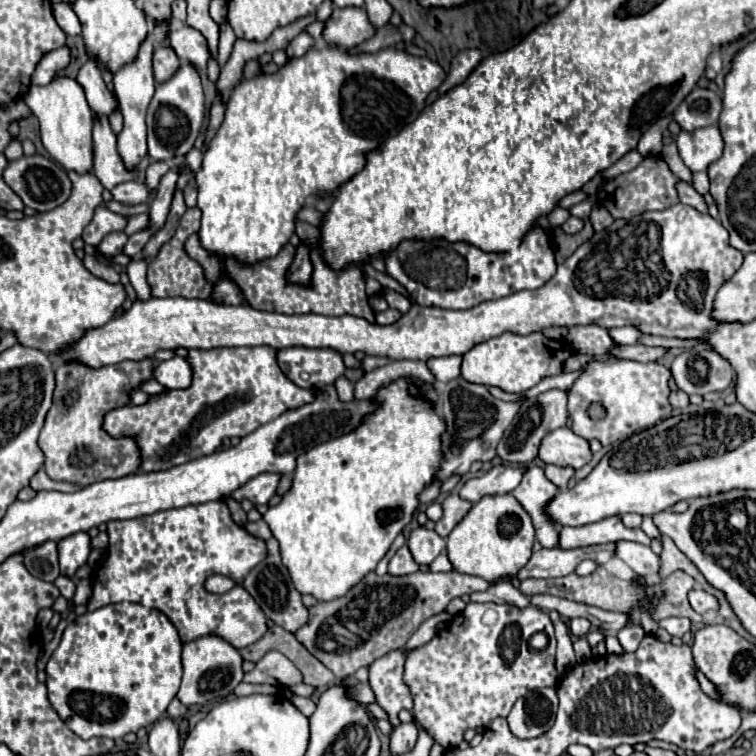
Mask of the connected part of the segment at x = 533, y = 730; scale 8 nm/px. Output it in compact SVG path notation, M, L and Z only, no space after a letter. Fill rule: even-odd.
M538 688L516 700L508 714L508 726L518 738L536 738L552 728L558 710L554 688Z

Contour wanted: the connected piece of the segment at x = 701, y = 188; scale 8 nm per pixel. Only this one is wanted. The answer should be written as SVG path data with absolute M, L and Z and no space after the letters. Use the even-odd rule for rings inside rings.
M694 172L692 174L692 186L694 186L694 190L698 192L698 194L706 194L708 192L708 174L706 172Z

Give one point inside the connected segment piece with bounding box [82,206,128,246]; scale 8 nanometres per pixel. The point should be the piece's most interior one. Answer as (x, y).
(104, 221)

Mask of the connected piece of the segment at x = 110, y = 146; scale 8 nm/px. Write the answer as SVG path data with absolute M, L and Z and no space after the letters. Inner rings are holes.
M98 116L94 124L94 170L104 188L112 190L116 184L136 180L138 172L128 172L116 152L116 134L110 130L108 116Z

